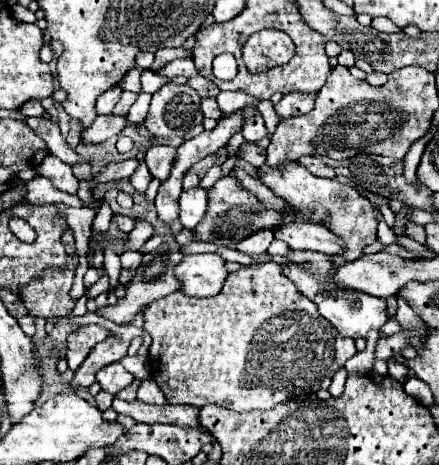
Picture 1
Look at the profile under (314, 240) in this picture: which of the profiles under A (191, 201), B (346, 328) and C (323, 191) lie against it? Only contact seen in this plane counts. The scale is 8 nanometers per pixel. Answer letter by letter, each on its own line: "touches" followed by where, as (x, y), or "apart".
A: apart
B: touches (311, 250)
C: touches (337, 236)

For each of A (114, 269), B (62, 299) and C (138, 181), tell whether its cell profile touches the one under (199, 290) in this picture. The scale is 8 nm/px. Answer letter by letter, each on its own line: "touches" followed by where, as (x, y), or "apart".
A: apart
B: apart
C: apart

